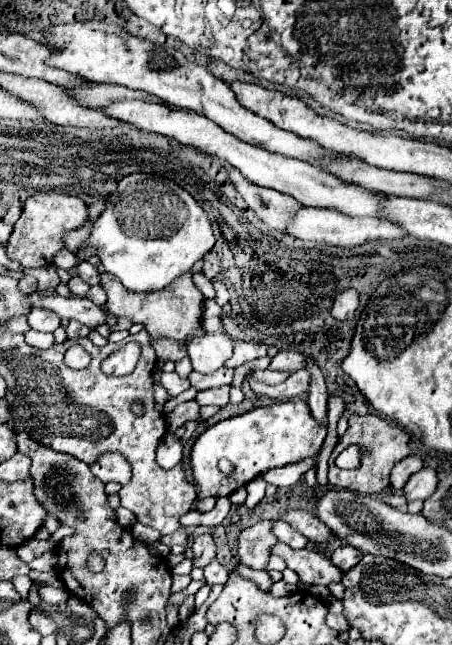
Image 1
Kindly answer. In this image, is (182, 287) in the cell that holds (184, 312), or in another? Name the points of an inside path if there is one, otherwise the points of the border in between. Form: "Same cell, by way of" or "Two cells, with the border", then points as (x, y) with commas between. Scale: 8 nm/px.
Same cell, by way of (187, 300)

